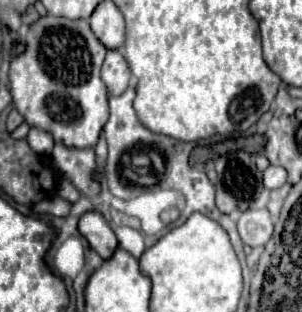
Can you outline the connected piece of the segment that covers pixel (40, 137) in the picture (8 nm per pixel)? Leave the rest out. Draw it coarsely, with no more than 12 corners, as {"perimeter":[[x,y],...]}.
{"perimeter":[[31,128],[27,144],[35,154],[49,156],[53,138],[49,132]]}

